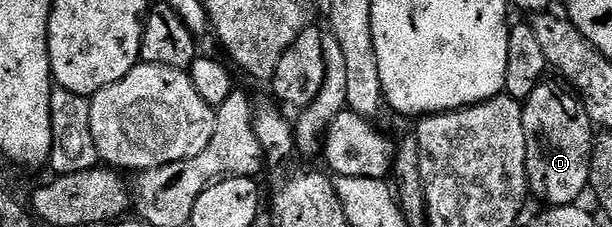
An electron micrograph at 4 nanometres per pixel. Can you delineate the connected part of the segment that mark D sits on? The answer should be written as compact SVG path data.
M545 81L538 85L538 89L534 89L534 93L530 93L530 97L523 100L522 106L524 112L522 113L522 125L526 129L526 173L528 174L528 190L533 196L537 195L542 202L548 203L549 208L554 207L571 207L573 205L579 204L580 194L585 190L586 192L590 187L590 169L592 168L592 149L594 146L594 124L592 119L586 113L583 103L580 102L575 91L572 90L571 86L565 85L563 82L555 81L556 83L551 83L551 81Z

